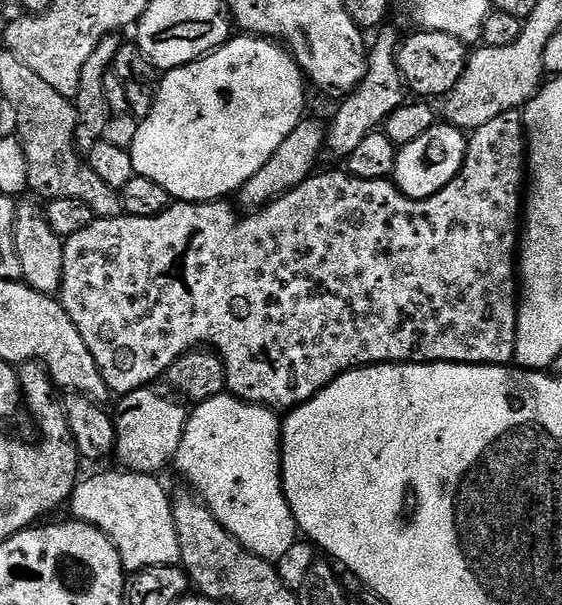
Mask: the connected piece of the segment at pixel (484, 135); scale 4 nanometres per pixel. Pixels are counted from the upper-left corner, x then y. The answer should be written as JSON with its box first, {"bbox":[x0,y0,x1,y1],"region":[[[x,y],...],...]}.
{"bbox":[60,109,528,411],"region":[[[513,109],[504,115],[496,115],[492,123],[484,123],[484,127],[473,130],[469,134],[466,147],[466,158],[452,183],[444,187],[436,195],[432,195],[423,201],[414,201],[410,197],[404,196],[394,184],[393,180],[369,181],[359,177],[351,177],[349,172],[342,173],[321,173],[315,172],[307,177],[304,183],[300,183],[292,191],[285,193],[283,197],[277,197],[275,201],[265,205],[262,209],[255,209],[247,212],[247,217],[238,217],[238,213],[229,204],[229,200],[220,201],[179,201],[171,204],[169,209],[165,209],[160,215],[155,217],[131,217],[123,215],[120,217],[104,217],[96,219],[84,231],[76,231],[76,235],[65,238],[64,241],[64,275],[62,276],[62,287],[60,290],[60,300],[64,311],[68,311],[68,319],[76,323],[76,331],[80,331],[80,339],[88,343],[88,351],[92,351],[92,359],[96,359],[100,375],[104,379],[107,390],[111,394],[119,393],[125,395],[144,389],[155,384],[154,380],[161,378],[184,354],[199,347],[212,347],[222,361],[222,366],[226,368],[226,387],[233,396],[241,401],[250,401],[253,405],[267,405],[269,409],[275,411],[289,411],[298,405],[303,405],[305,401],[311,401],[324,387],[337,379],[341,373],[347,373],[350,369],[362,369],[366,365],[405,365],[407,363],[433,363],[435,361],[453,361],[455,363],[465,363],[468,365],[510,365],[514,361],[516,351],[516,323],[518,322],[518,298],[516,296],[516,254],[520,244],[520,214],[524,209],[524,186],[528,181],[528,142],[526,140],[526,122],[523,114],[519,110]]]}

